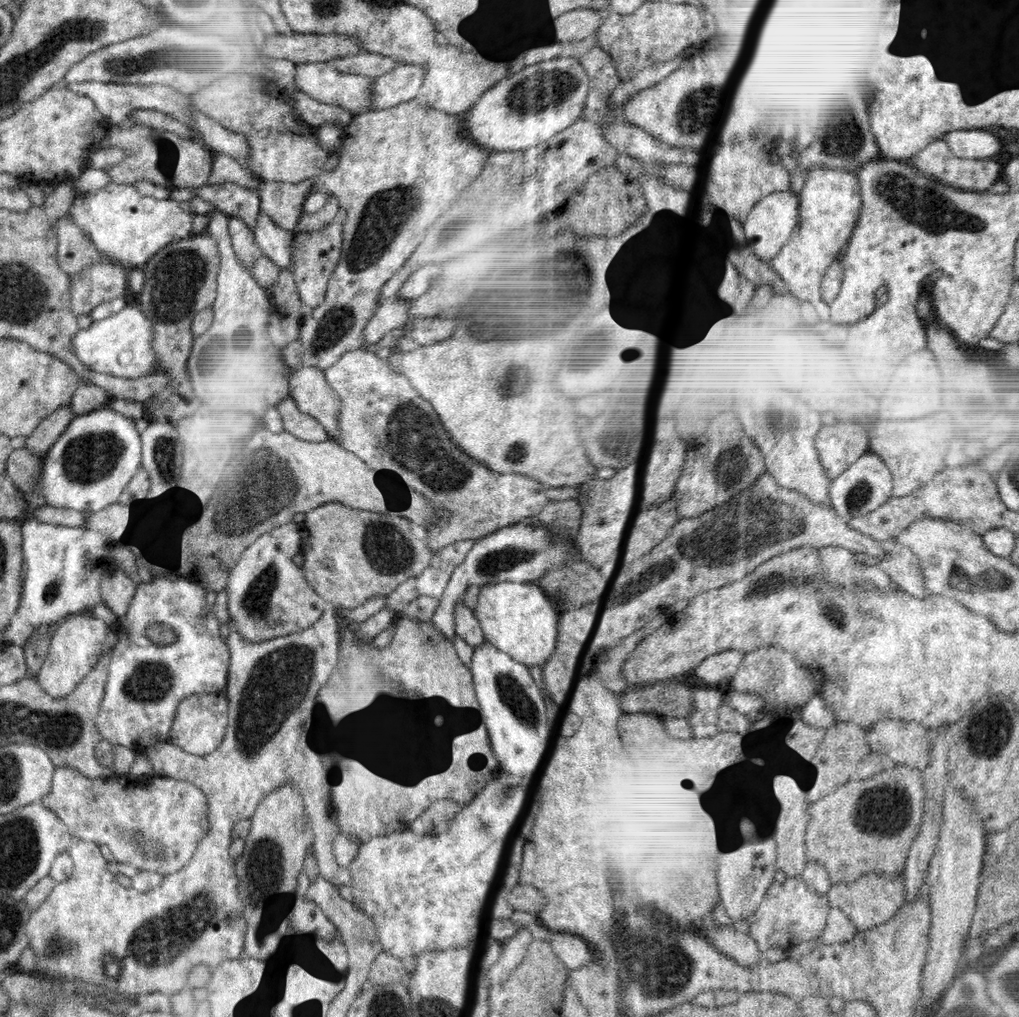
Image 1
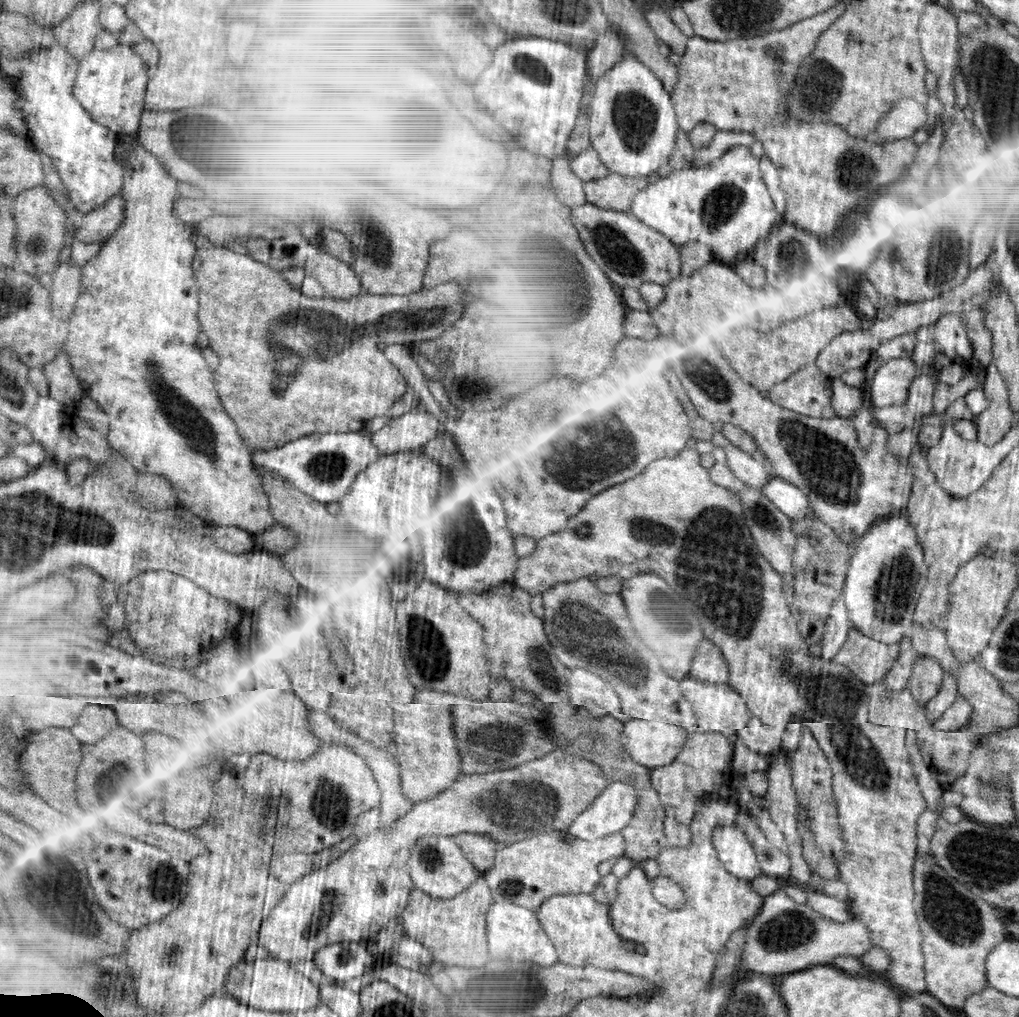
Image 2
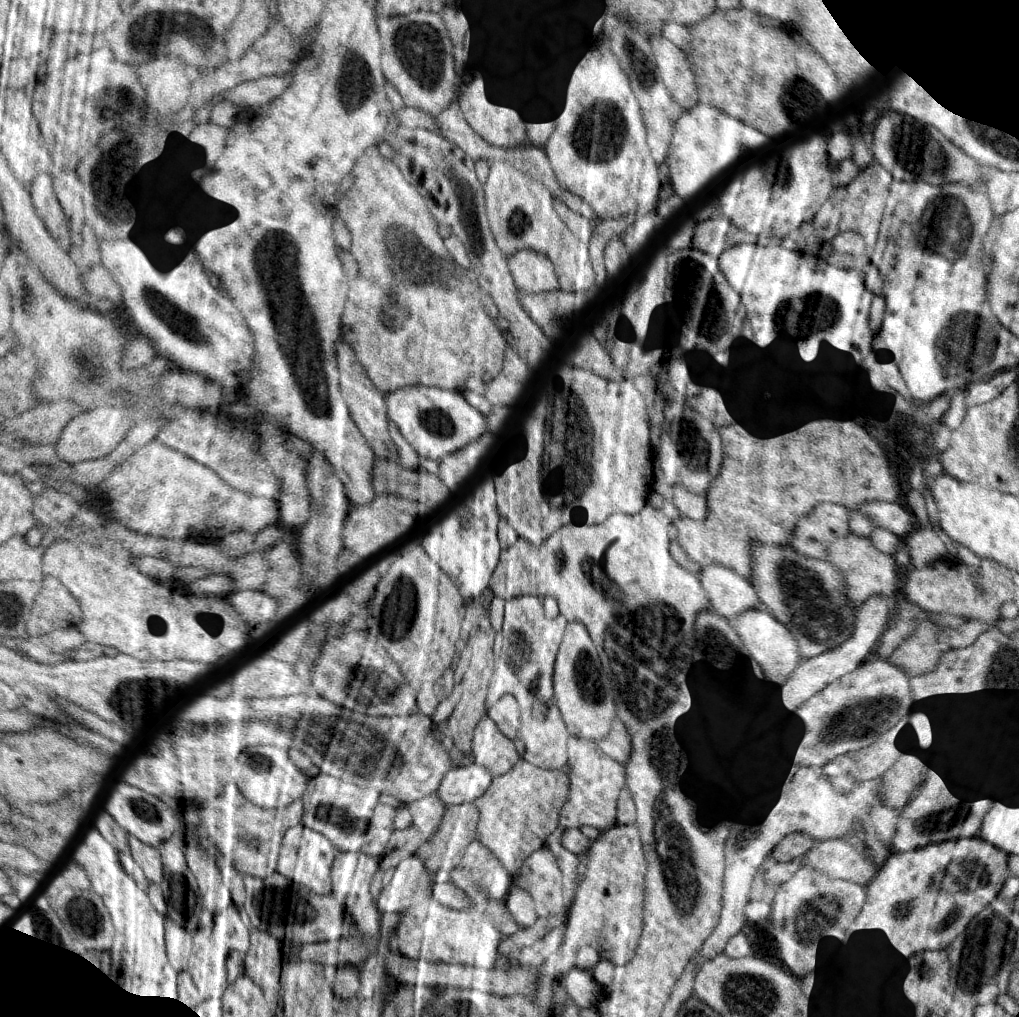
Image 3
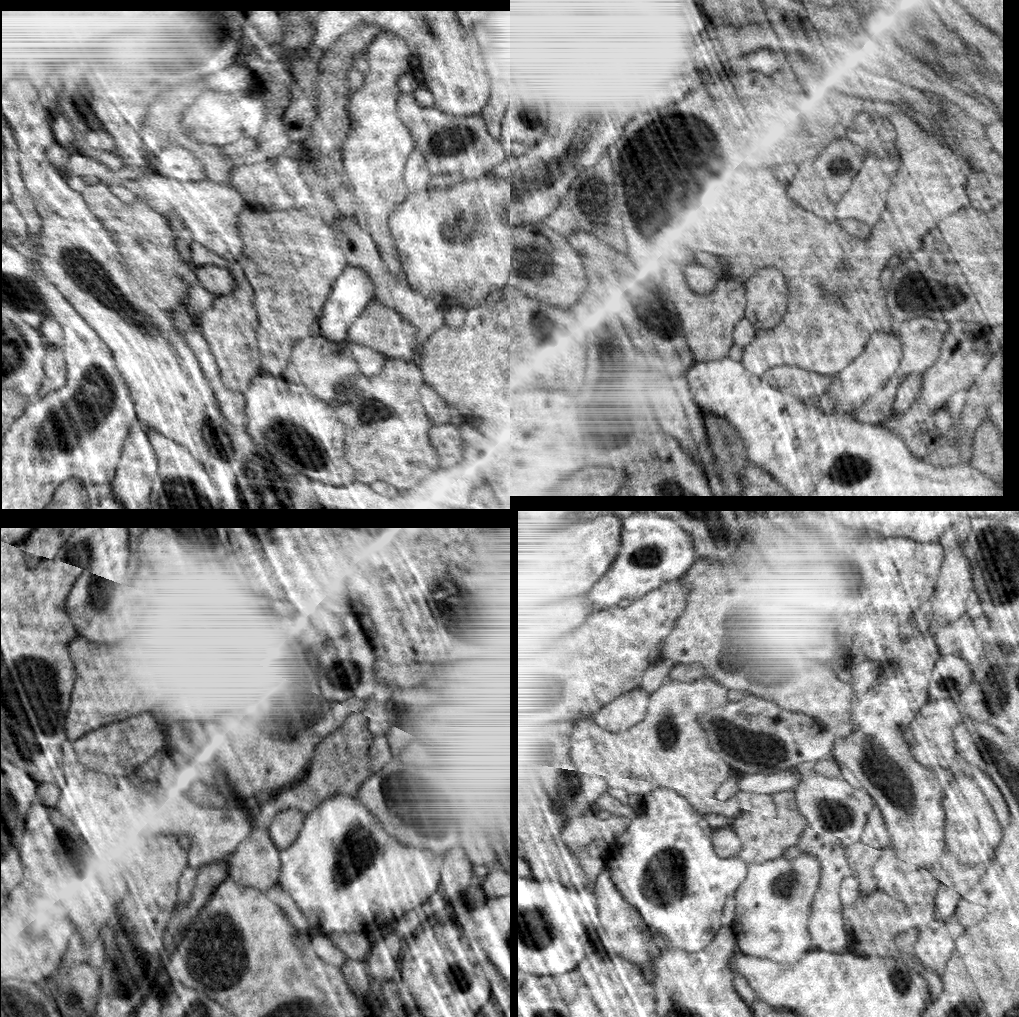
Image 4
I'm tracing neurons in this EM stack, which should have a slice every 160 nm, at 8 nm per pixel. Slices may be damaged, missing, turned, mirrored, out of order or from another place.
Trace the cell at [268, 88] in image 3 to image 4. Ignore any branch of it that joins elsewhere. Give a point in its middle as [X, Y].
[951, 676]

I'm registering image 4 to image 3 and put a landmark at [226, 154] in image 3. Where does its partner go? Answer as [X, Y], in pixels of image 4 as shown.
[924, 631]

